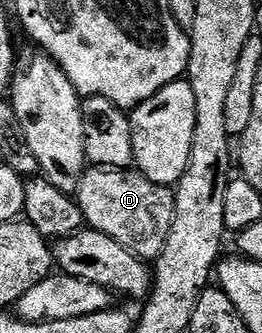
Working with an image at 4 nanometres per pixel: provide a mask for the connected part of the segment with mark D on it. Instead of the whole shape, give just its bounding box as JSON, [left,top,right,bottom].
[75,166,175,260]

